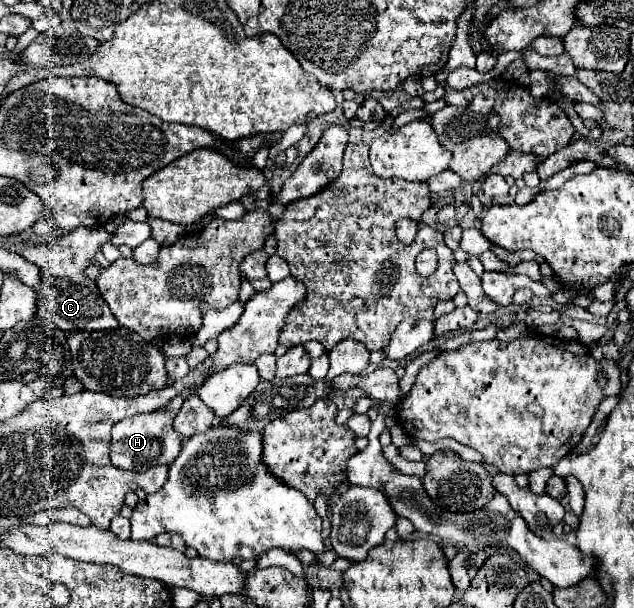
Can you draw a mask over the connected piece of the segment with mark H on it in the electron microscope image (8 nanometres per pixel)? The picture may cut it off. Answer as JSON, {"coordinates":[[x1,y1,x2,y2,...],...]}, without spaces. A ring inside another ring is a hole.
{"coordinates":[[165,407,147,415,137,415,115,423,111,431,111,463,119,469,141,473,157,465,171,465,181,451,181,435,173,433,173,419,177,409],[173,433,173,435,167,435]]}

